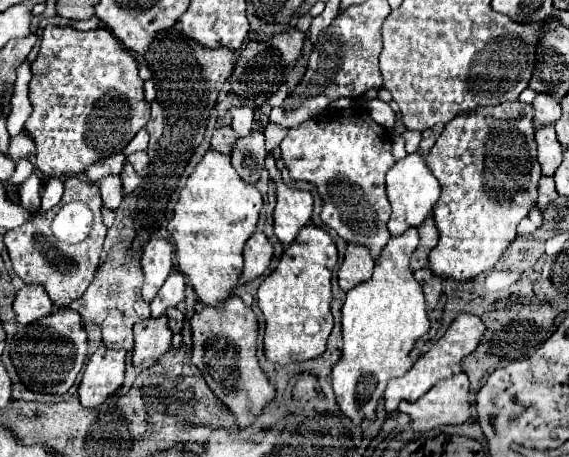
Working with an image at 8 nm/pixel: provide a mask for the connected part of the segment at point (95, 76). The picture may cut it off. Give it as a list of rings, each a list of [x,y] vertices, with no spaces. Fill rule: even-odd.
[[[48,25],[42,33],[42,47],[38,53],[38,59],[32,63],[32,81],[30,81],[30,103],[32,103],[32,113],[26,121],[26,131],[30,133],[30,137],[36,143],[36,169],[46,175],[46,177],[62,177],[62,175],[78,175],[84,173],[92,163],[112,155],[112,153],[122,153],[122,149],[132,141],[132,137],[146,127],[146,123],[150,121],[150,105],[144,101],[144,81],[138,77],[138,63],[134,61],[134,57],[130,55],[130,51],[126,51],[118,39],[114,35],[110,35],[108,29],[90,29],[90,31],[76,31],[74,27],[54,27]]]

